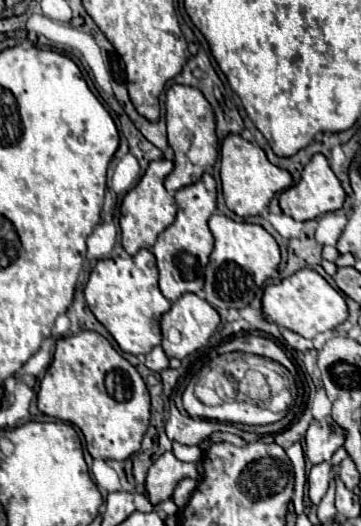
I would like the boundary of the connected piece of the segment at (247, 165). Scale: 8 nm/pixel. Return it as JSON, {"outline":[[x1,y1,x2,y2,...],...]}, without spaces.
{"outline":[[227,135,220,145,220,177,223,185,223,197,227,207,239,215,239,217,249,217,249,215,259,215,271,201,271,197,291,185,291,175,285,169,279,169,267,161,265,151,251,143,245,141,241,135]]}

